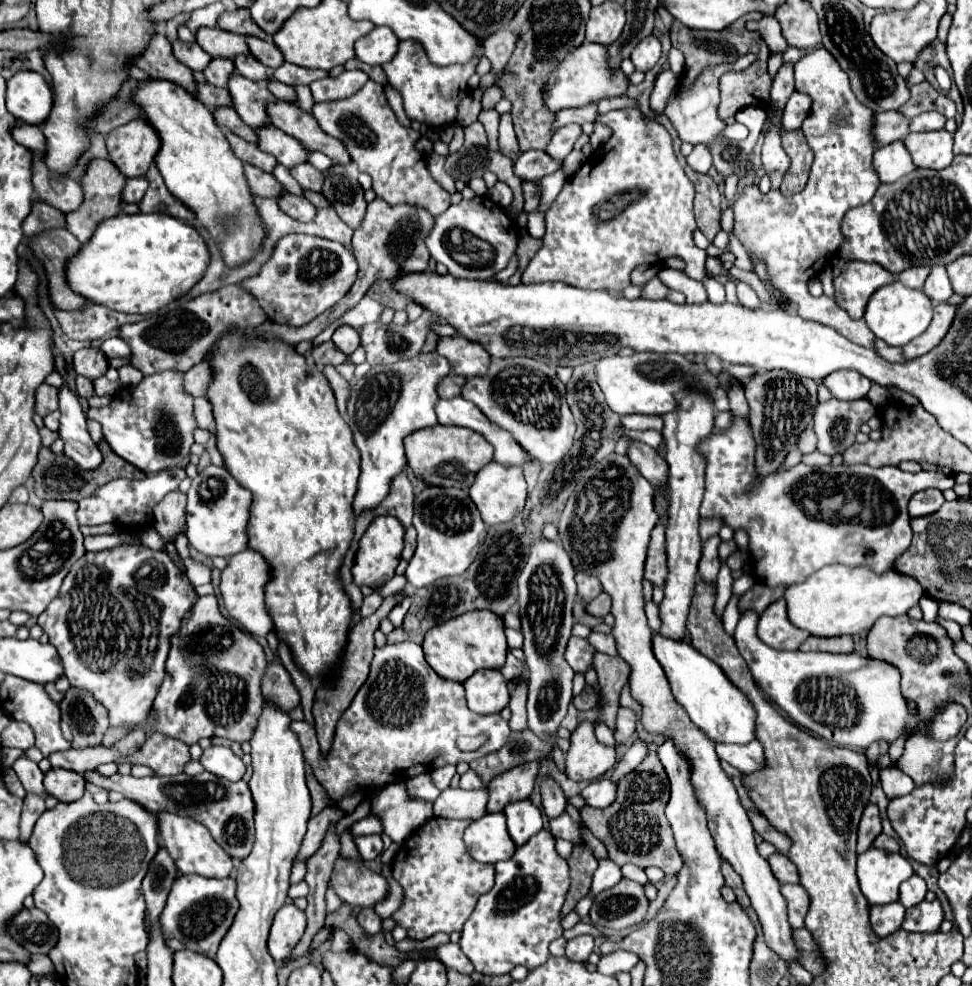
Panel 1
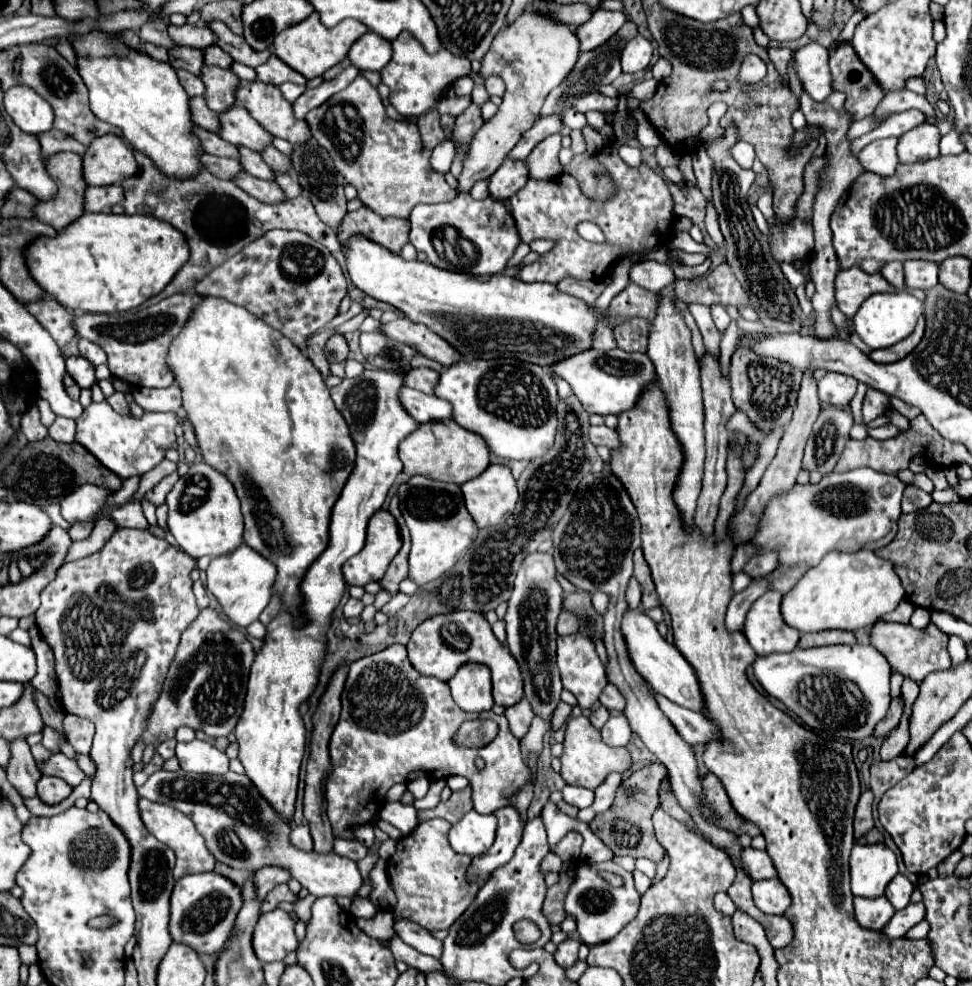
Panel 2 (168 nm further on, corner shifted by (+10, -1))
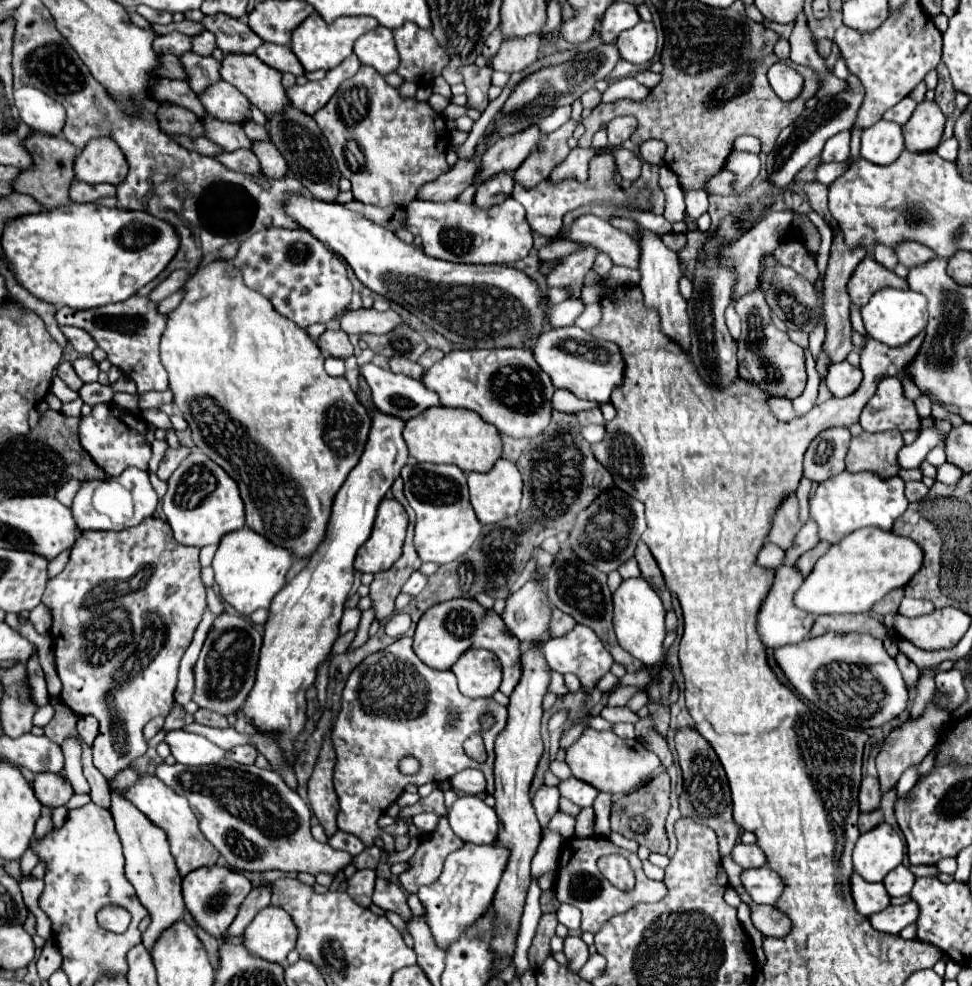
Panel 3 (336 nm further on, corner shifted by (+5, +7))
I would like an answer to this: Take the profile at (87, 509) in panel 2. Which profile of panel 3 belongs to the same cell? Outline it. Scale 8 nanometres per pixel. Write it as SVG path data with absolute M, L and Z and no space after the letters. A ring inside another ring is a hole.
M70 479L70 483L64 483L64 485L60 487L60 491L56 493L56 499L58 499L60 503L64 503L66 507L70 507L70 505L72 505L72 499L74 499L74 495L76 495L76 491L78 491L78 487L80 487L80 481Z

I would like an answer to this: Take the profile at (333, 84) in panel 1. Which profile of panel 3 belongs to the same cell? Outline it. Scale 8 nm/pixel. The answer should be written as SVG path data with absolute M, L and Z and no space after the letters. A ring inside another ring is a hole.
M352 53L336 69L328 71L324 79L308 81L306 85L292 85L292 87L286 89L286 95L288 95L290 103L296 109L300 109L300 111L304 111L308 115L314 115L322 105L326 105L330 101L330 97L336 93L340 83L350 79L358 69L360 69L360 61Z

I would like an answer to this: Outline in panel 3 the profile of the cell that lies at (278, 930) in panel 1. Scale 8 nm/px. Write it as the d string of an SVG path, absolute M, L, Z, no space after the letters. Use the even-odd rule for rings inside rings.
M274 905L262 909L244 931L242 945L260 959L284 963L286 955L294 949L298 929L292 917Z

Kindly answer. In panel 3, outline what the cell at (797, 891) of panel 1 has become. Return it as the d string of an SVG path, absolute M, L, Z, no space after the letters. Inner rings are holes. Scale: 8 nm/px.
M768 867L744 869L740 879L742 879L742 885L750 893L754 903L774 905L778 901L778 897L782 895L782 891L784 891L784 883L778 877L778 873L768 869Z

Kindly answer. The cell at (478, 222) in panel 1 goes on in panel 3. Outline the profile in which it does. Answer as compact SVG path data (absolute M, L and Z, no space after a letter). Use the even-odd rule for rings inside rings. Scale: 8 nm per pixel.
M512 197L506 199L502 205L490 207L490 209L478 209L472 203L430 203L430 201L414 201L406 207L406 229L412 235L420 235L422 249L426 255L442 261L452 263L498 263L498 265L510 265L518 259L524 259L532 249L532 229L526 221L526 211L522 211L522 205L514 201Z

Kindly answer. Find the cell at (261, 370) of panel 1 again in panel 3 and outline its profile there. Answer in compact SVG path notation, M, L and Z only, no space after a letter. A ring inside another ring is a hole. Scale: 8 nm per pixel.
M214 259L206 265L200 265L188 277L182 291L184 291L184 299L174 311L168 313L168 323L160 343L160 359L168 371L174 403L180 409L182 417L188 421L188 427L192 429L194 445L202 449L202 453L206 453L214 463L226 469L226 473L238 483L242 501L246 505L246 525L276 545L292 547L296 557L308 557L316 551L316 547L326 535L326 525L330 519L334 495L338 493L348 473L354 469L354 465L360 461L360 455L364 453L364 445L368 441L368 433L372 425L370 415L366 413L364 405L356 399L356 393L352 391L346 377L330 377L324 371L324 355L320 353L318 345L310 339L310 335L296 323L290 323L290 319L286 319L284 315L278 315L278 311L274 311L274 305L266 297L246 287L242 283L242 275L238 275L238 269L230 261Z

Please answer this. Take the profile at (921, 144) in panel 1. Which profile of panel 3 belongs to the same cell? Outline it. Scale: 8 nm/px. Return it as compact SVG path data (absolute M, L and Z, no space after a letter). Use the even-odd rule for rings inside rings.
M922 101L910 121L902 127L908 151L932 151L938 147L944 131L944 113L934 101Z

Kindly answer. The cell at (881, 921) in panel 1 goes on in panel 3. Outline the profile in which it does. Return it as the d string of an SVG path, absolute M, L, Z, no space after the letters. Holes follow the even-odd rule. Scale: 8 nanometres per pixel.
M856 871L850 877L850 889L852 889L852 899L856 905L856 911L870 917L890 905L890 895L886 893L882 883L870 883L862 879Z

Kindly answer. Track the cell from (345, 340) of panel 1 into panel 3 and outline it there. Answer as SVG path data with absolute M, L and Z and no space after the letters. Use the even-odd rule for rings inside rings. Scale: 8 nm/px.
M342 329L324 331L322 337L318 339L318 347L324 353L324 357L338 357L338 359L346 359L354 351L348 335Z

